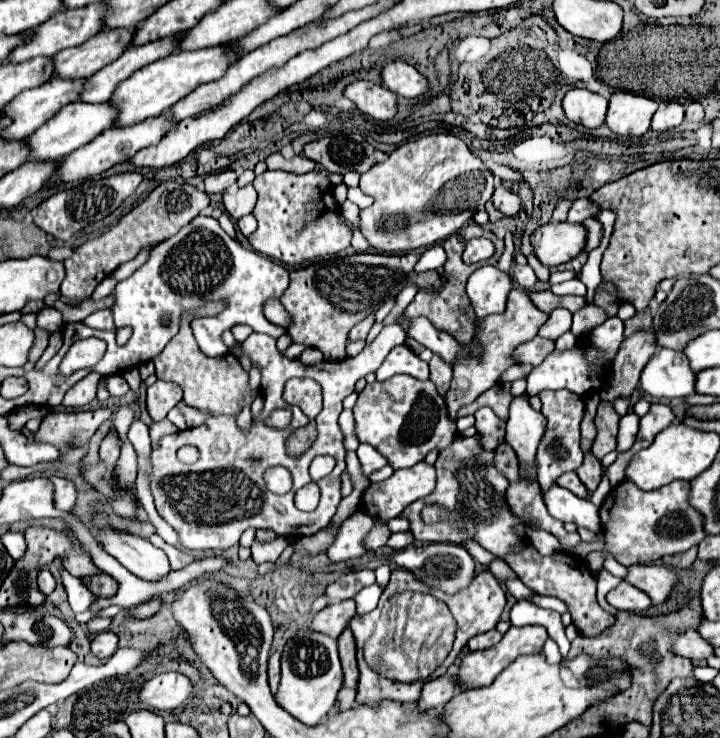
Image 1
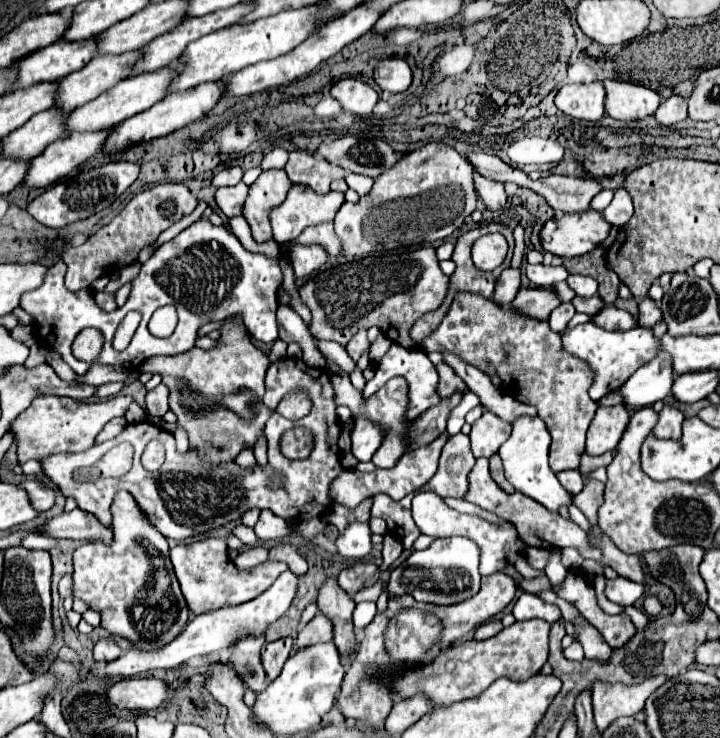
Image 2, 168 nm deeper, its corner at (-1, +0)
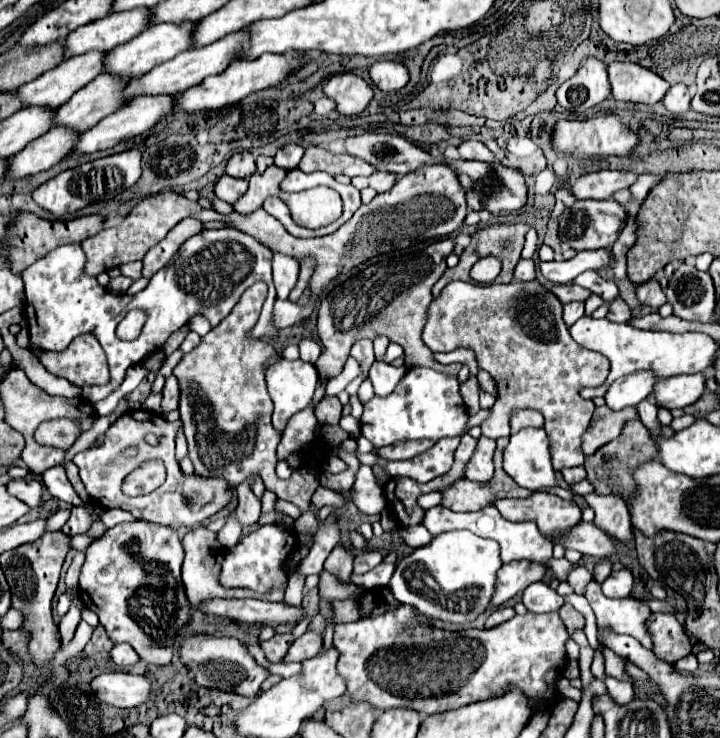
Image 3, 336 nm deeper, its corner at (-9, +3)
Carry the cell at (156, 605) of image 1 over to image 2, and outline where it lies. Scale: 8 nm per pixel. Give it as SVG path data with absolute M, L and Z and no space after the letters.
M118 491L112 501L112 529L112 545L106 547L102 543L84 543L74 551L74 597L84 599L90 609L100 611L100 625L108 629L112 635L130 639L134 647L140 649L160 649L184 629L190 617L190 609L186 607L186 599L172 571L172 563L168 557L168 541L158 529L154 529L146 515L142 515L142 509L126 491Z

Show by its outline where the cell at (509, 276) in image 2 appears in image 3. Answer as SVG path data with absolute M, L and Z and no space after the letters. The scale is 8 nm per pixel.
M520 258L520 262L516 264L516 270L514 270L514 280L534 280L536 278L536 264L534 260L524 260Z

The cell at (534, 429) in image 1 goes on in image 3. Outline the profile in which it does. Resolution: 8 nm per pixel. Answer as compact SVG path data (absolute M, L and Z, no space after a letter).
M526 428L510 436L510 444L504 450L504 470L512 476L516 484L528 490L538 490L542 486L556 486L554 468L550 460L550 442L542 428Z

